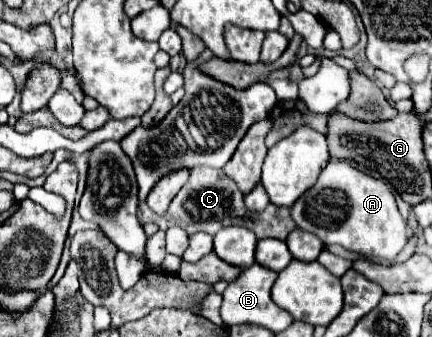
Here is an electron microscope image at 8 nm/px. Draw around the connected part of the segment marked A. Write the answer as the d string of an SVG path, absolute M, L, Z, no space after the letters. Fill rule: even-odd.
M331 159L317 183L297 199L291 217L299 229L317 235L325 245L343 245L369 259L393 261L407 245L407 223L401 217L391 185L349 165Z

